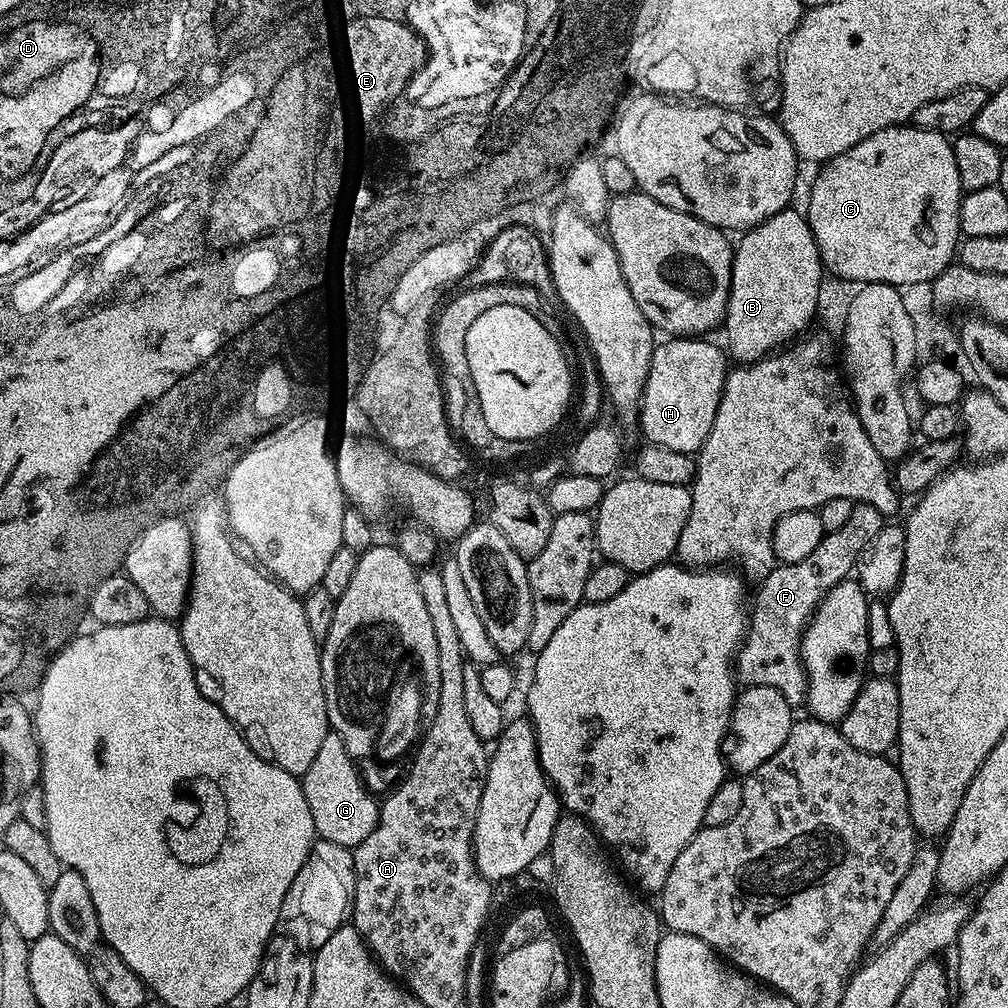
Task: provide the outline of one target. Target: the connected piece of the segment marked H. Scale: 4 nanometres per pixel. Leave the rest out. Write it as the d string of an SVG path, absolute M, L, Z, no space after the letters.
M668 338L665 344L657 343L652 350L652 357L650 358L650 370L648 377L644 383L644 394L640 401L638 409L638 428L644 431L643 439L650 444L657 444L658 446L666 446L670 450L678 450L679 452L687 452L689 454L699 453L700 448L706 442L706 434L710 434L710 426L714 426L714 414L718 414L718 402L724 393L724 383L730 371L730 360L726 355L725 349L720 348L716 344L711 344L708 338Z

